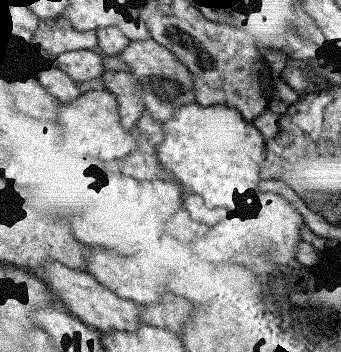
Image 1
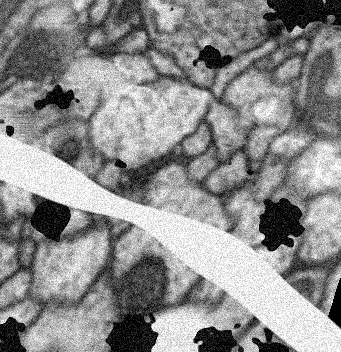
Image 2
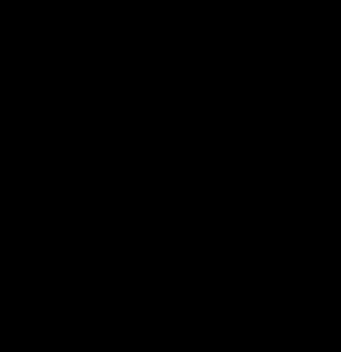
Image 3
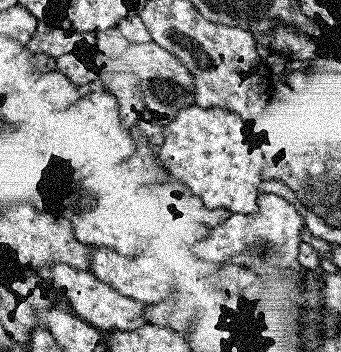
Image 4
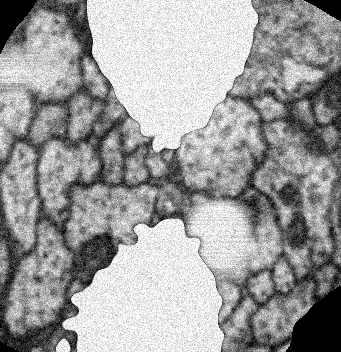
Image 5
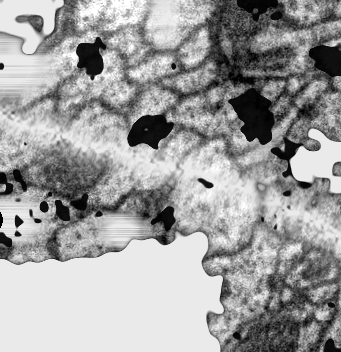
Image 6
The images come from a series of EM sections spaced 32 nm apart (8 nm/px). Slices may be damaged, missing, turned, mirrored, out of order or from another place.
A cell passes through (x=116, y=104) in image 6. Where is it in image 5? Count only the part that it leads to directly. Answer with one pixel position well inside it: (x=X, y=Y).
(x=60, y=165)

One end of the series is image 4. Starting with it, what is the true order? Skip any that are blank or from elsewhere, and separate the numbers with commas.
4, 1, 5, 2, 6

